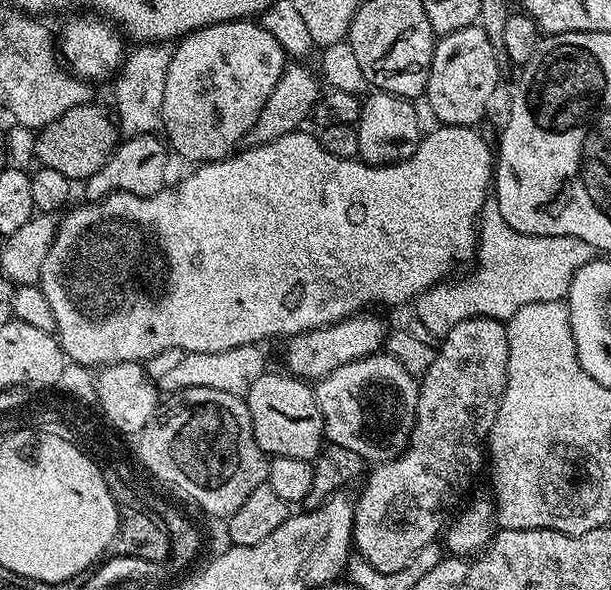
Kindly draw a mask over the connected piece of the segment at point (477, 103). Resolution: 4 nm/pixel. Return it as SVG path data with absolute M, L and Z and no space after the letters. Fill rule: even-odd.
M479 24L443 34L432 50L430 79L426 90L428 105L437 117L437 122L440 125L479 126L479 121L483 119L496 93L500 69L502 65L496 59L496 49Z

